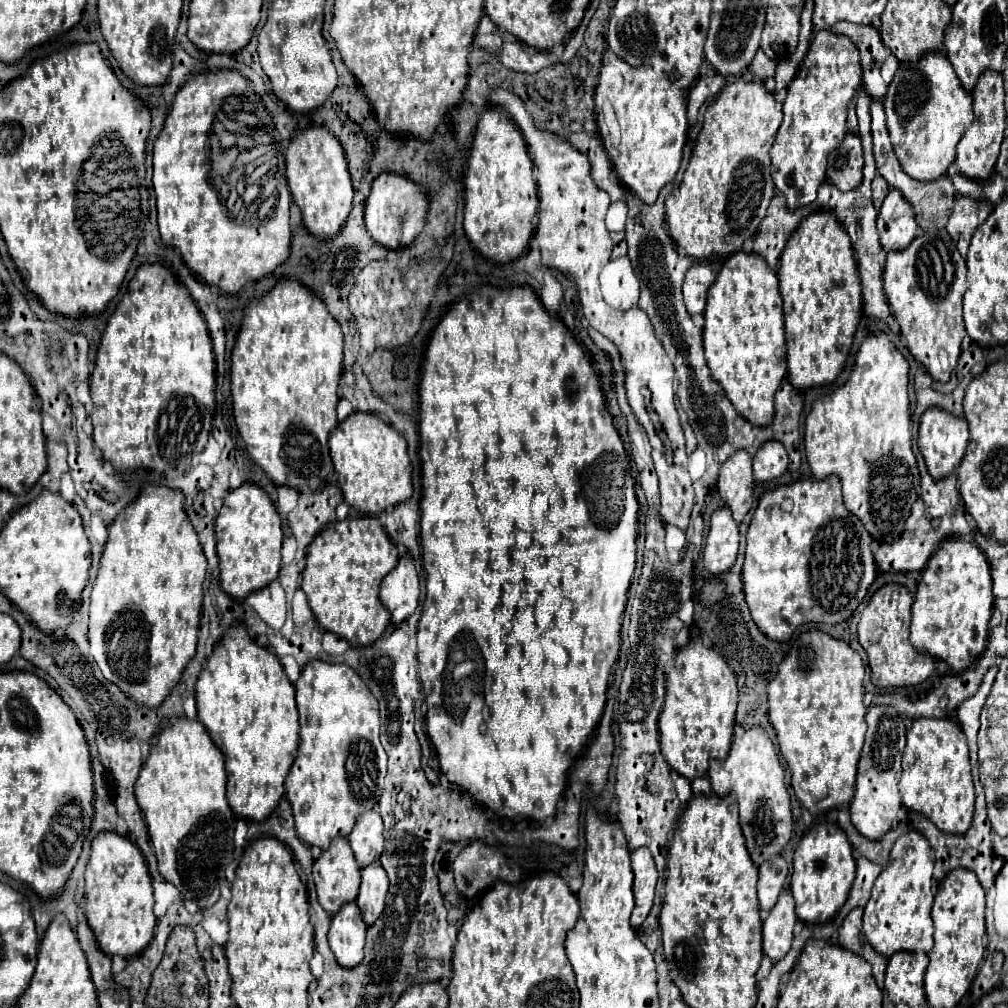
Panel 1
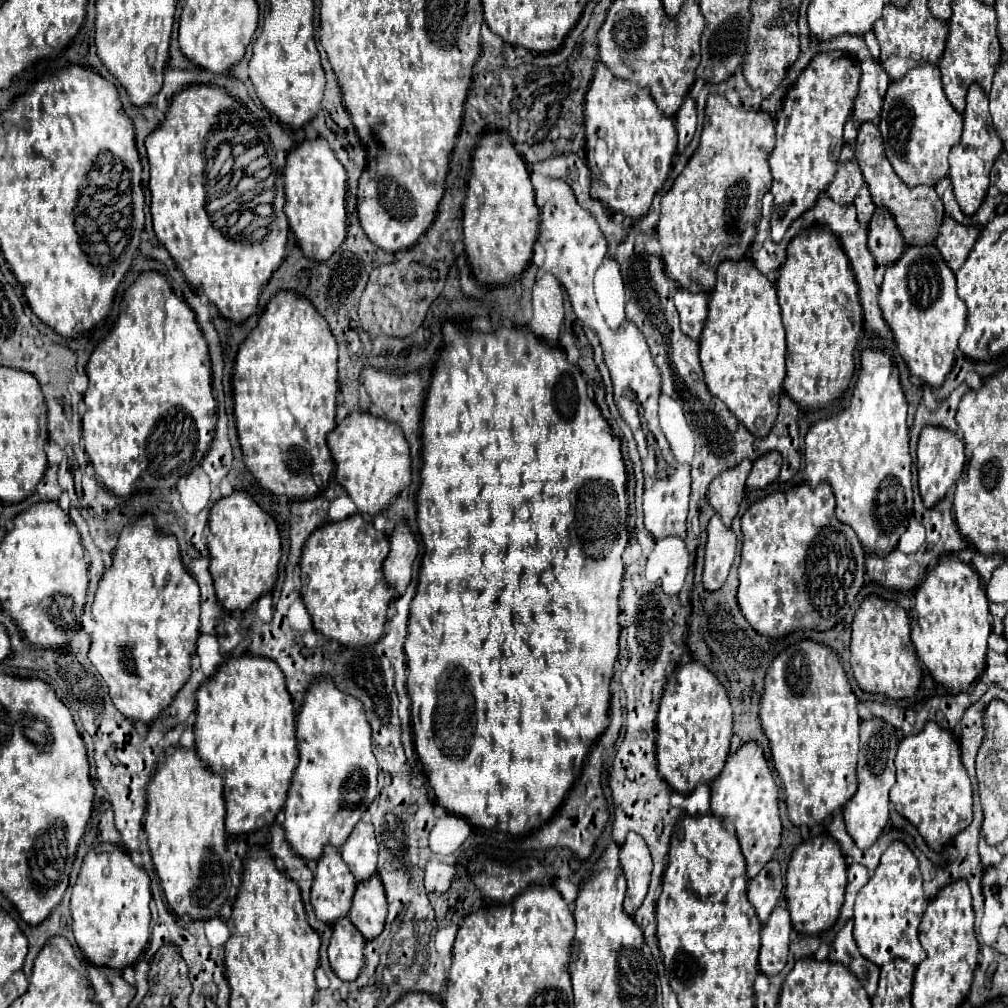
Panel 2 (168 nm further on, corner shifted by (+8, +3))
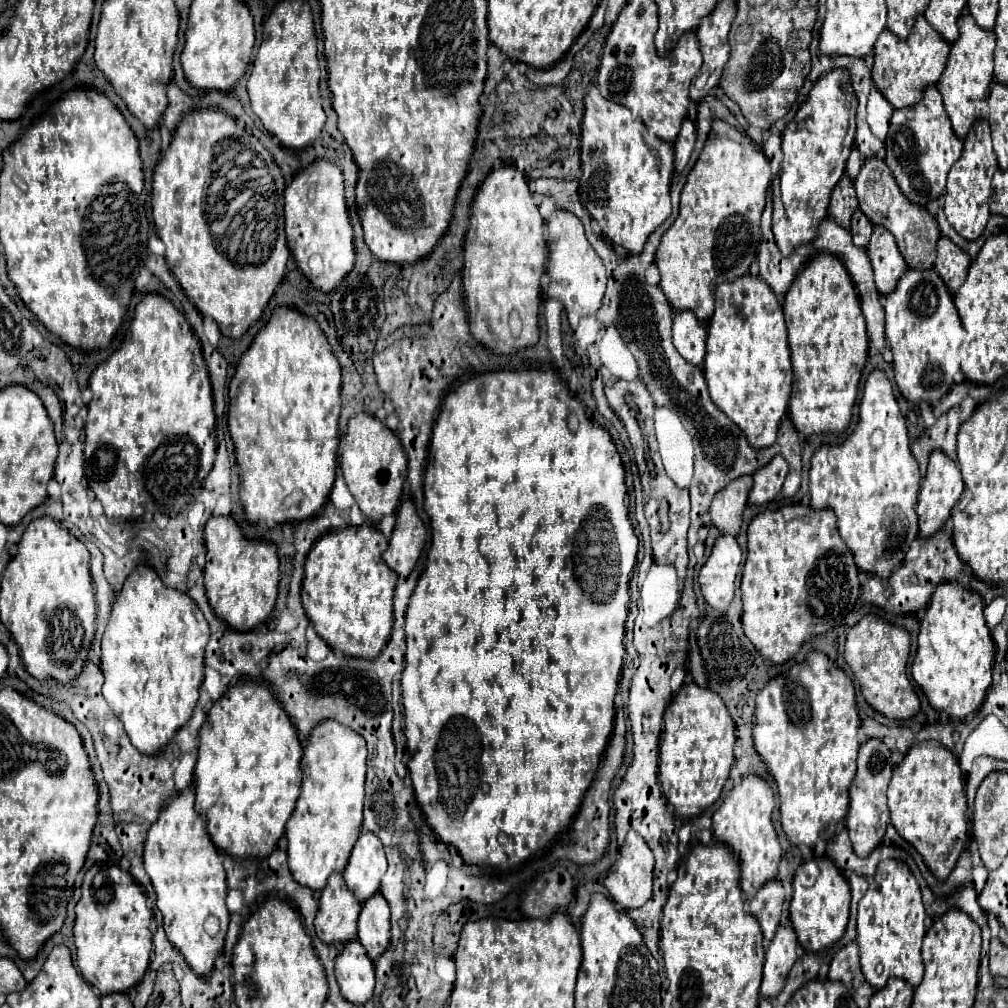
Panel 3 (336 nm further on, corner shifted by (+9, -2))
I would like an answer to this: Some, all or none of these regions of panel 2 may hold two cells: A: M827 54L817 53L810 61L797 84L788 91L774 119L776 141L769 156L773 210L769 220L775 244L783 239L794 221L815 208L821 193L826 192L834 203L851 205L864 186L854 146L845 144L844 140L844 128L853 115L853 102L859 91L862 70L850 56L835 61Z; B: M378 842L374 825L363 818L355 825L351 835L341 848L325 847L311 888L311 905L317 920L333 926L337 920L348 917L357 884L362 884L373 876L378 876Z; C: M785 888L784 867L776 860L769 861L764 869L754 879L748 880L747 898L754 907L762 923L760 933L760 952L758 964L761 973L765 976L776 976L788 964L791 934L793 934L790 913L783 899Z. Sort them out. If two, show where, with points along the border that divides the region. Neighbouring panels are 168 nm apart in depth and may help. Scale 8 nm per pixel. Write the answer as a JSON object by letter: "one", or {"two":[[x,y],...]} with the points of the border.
{"A":{"two":[[845,144],[836,157],[836,173],[826,187],[826,191]]},"B":{"two":[[340,848],[342,860],[358,883]]},"C":{"two":[[782,900],[773,908],[767,922],[762,925]]}}

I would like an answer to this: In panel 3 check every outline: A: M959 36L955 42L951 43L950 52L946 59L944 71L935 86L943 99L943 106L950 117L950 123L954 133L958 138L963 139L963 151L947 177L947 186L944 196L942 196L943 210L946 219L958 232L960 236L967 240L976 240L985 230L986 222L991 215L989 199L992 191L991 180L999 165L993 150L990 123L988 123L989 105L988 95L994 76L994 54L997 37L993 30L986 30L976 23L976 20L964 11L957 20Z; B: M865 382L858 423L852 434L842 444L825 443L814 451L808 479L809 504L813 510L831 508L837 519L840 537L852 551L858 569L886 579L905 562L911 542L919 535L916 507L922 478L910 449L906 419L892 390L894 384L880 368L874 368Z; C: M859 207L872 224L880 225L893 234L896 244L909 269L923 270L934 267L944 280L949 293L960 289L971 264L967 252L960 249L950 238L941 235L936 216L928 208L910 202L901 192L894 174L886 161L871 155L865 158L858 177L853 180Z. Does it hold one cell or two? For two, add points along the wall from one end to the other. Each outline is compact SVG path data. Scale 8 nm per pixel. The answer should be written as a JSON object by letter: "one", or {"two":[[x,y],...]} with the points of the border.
{"A":{"two":[[986,119],[978,118],[962,138]]},"B":"one","C":{"two":[[940,234],[936,240],[936,255],[933,266]]}}

